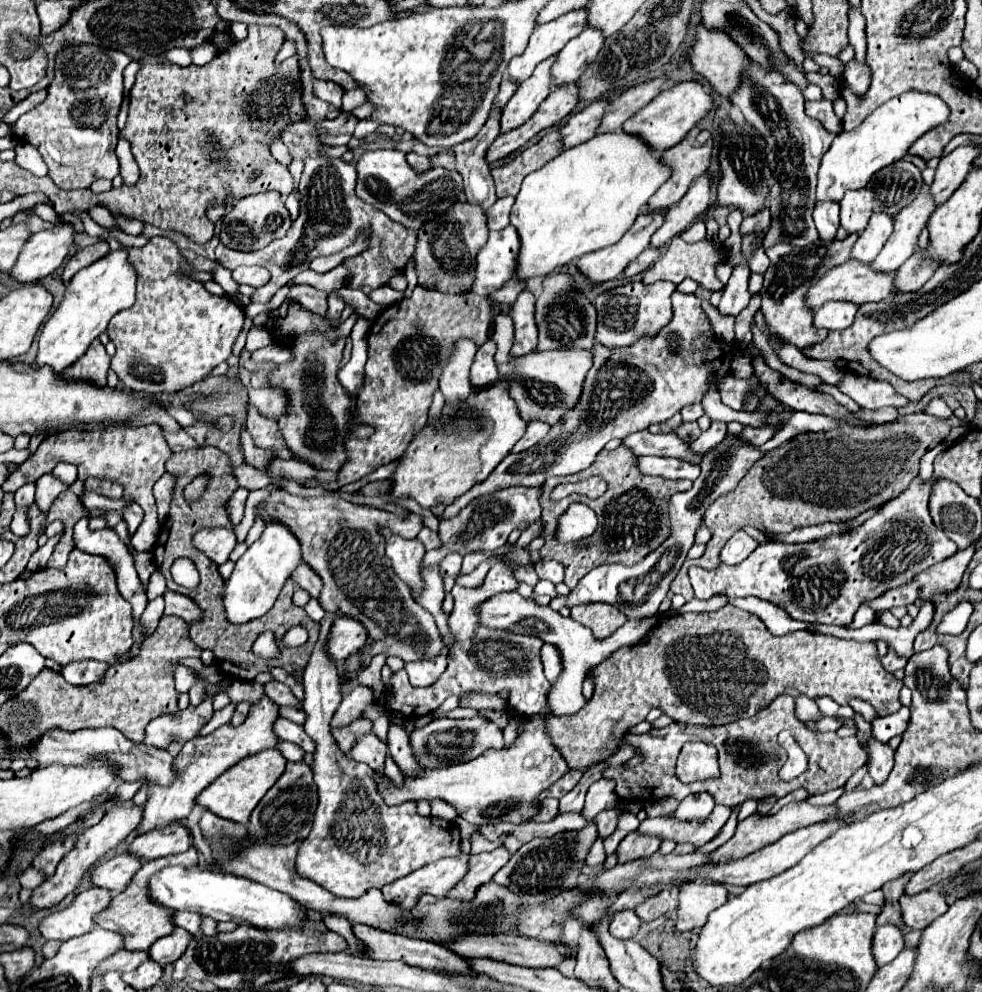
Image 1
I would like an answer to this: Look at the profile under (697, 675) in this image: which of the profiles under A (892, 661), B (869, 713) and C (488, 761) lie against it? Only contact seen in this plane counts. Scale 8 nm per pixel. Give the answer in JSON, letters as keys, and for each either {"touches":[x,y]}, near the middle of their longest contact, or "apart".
{"A":{"touches":[884,667]},"B":{"touches":[865,701]},"C":{"touches":[555,744]}}

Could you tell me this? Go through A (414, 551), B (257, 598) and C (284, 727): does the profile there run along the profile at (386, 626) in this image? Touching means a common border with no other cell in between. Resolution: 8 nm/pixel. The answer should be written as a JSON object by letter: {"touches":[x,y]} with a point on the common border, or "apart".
{"A":{"touches":[389,558]},"B":{"touches":[292,534]},"C":"apart"}

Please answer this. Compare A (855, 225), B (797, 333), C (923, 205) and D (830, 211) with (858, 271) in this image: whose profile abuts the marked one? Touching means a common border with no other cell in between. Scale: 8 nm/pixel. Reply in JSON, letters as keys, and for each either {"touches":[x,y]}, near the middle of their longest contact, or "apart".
{"A":"apart","B":{"touches":[818,279]},"C":{"touches":[879,272]},"D":"apart"}

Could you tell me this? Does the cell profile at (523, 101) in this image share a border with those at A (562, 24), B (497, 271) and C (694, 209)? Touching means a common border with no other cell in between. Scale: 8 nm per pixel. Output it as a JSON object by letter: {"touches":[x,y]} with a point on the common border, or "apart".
{"A":{"touches":[535,68]},"B":"apart","C":"apart"}

